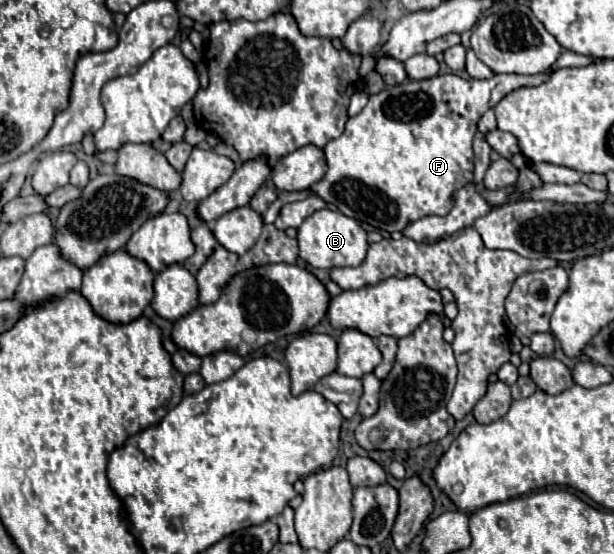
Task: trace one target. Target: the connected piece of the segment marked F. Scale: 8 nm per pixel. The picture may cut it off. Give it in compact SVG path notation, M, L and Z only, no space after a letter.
M444 74L386 88L380 94L370 96L360 114L348 118L346 130L340 138L326 144L324 154L328 170L324 178L312 186L312 192L326 204L334 204L342 214L388 234L404 230L406 224L418 220L420 216L446 216L454 206L454 192L472 182L472 140L480 116L496 106L510 90L516 90L518 86L534 86L546 78L548 74L494 74L490 80L462 80L456 74Z

